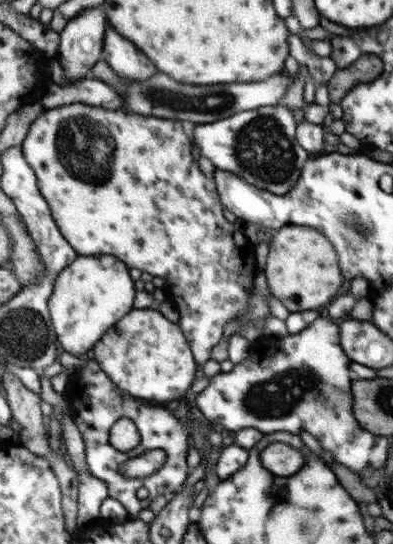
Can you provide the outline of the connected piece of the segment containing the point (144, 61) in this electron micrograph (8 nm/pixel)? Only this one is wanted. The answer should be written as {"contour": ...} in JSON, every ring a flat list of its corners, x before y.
{"contour":[[111,25,105,29,104,44,102,48,101,59,106,61,109,69,119,74,121,78,125,77,136,81,145,80,155,74,153,62,137,50,128,38,119,34]]}

